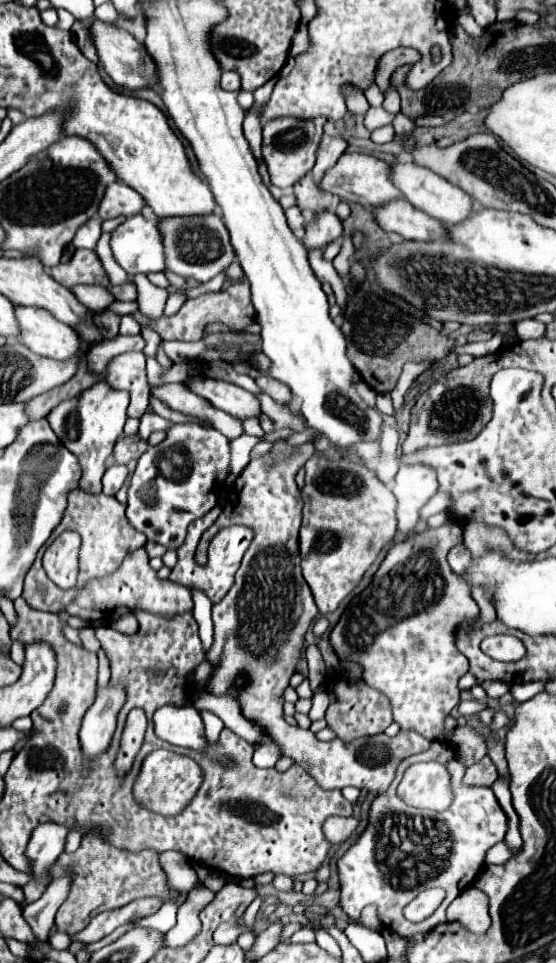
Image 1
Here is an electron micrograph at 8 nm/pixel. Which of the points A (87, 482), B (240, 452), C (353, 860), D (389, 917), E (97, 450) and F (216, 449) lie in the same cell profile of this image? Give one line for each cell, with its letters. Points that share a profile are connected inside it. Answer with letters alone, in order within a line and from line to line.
A E
B
C D
F

